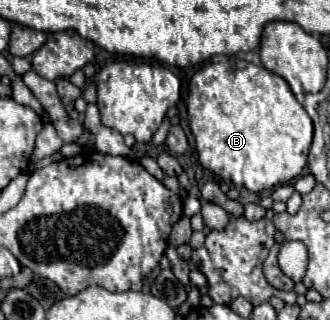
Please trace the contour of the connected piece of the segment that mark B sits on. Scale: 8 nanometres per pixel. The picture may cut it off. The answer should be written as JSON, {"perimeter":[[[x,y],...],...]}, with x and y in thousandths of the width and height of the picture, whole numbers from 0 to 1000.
{"perimeter":[[[706,178],[688,191],[615,203],[573,259],[567,353],[609,516],[670,559],[706,566],[718,584],[730,578],[755,597],[809,597],[888,566],[930,516],[930,484],[948,434],[942,366],[900,322],[870,253],[827,222],[809,222],[803,209]]]}

